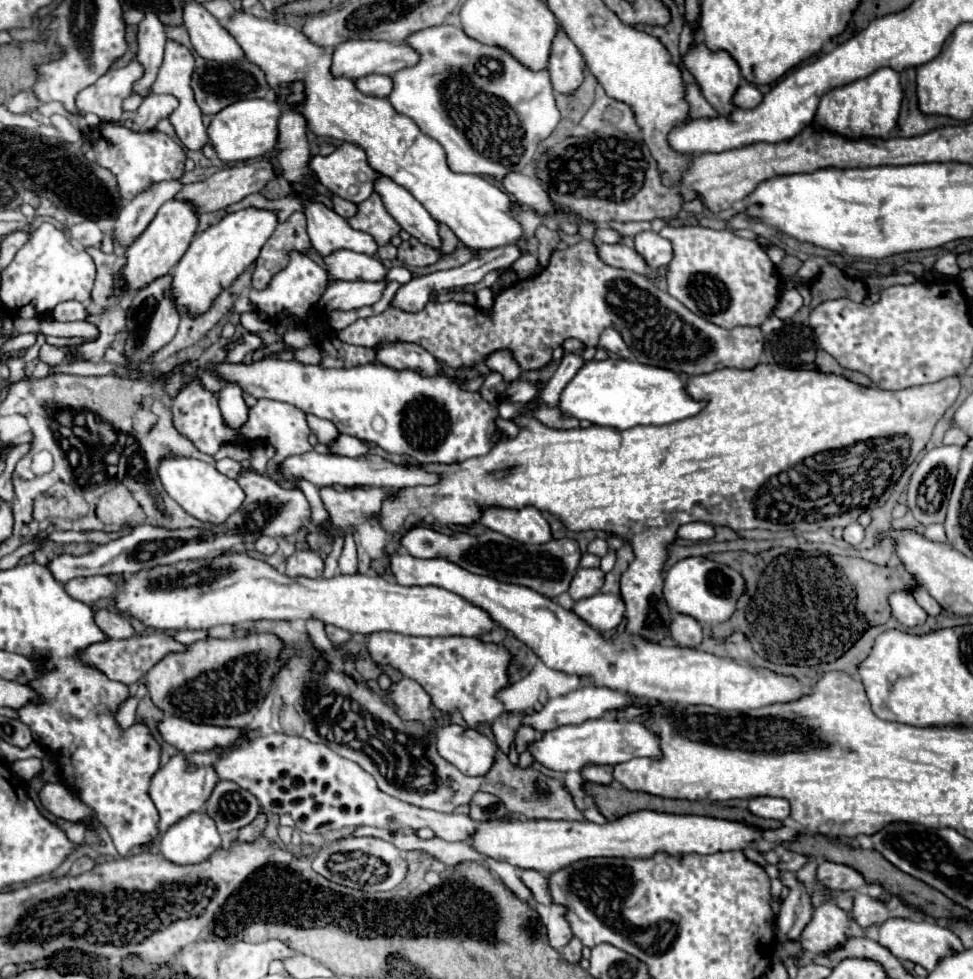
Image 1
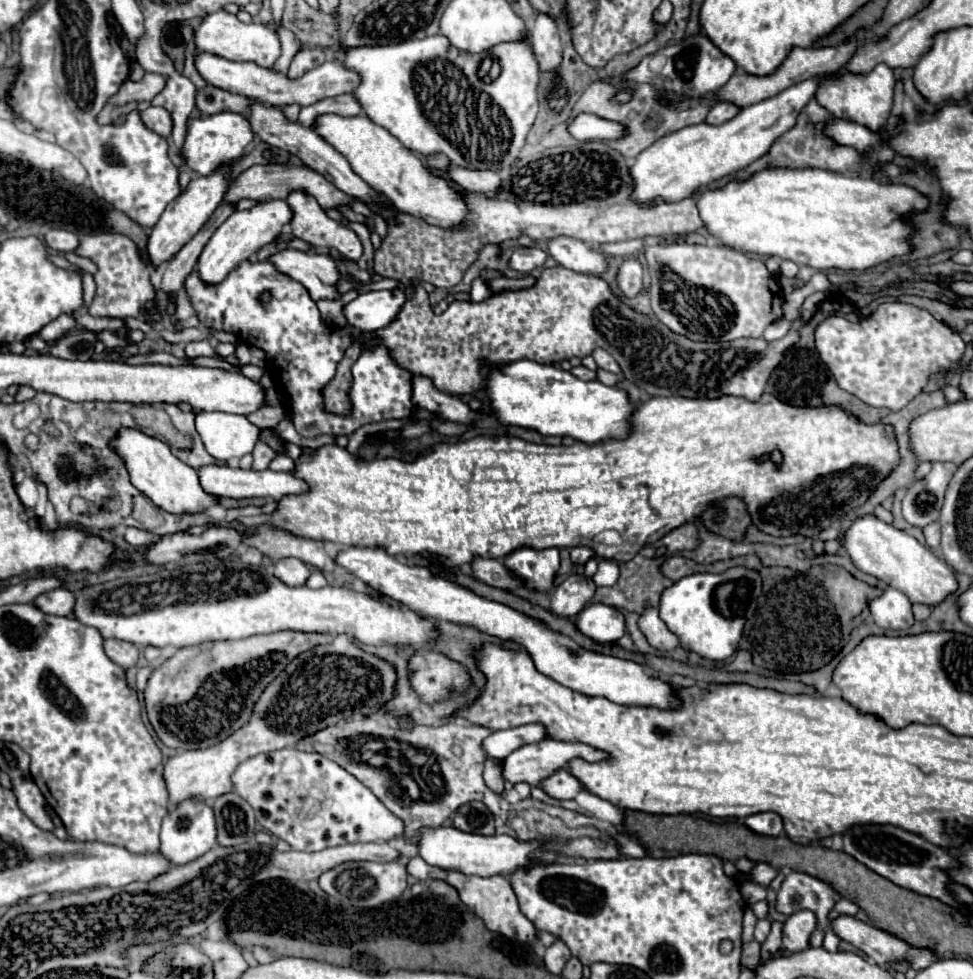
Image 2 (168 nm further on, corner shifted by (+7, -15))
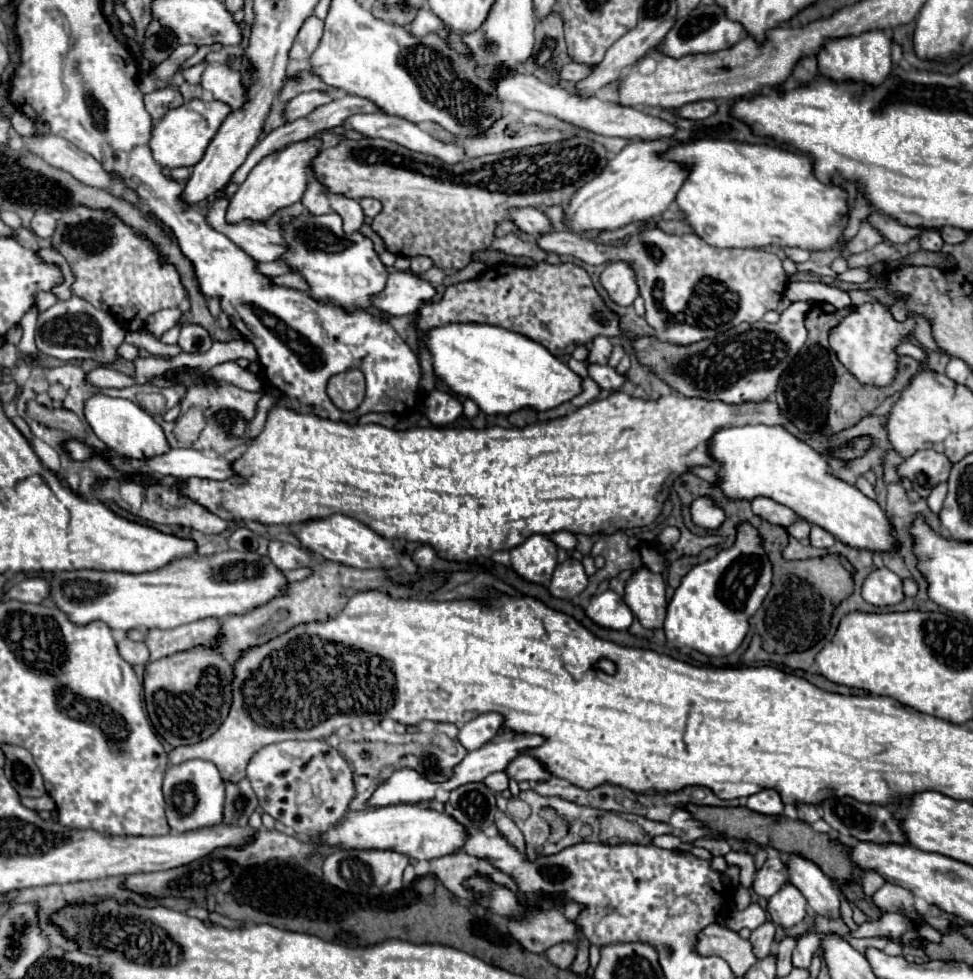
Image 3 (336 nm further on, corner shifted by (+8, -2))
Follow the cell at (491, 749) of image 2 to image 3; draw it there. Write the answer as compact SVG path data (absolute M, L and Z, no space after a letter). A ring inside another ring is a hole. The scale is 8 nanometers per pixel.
M497 712L481 714L459 728L459 742L467 750L479 750L487 742L491 742L491 738L497 736L503 730L503 726L505 726L505 718L501 714Z

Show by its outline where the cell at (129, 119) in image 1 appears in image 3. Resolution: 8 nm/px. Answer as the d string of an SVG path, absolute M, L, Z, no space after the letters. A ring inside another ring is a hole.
M159 88L145 96L145 108L151 114L153 122L159 122L169 110L173 110L181 104L183 104L183 98L181 98L179 90L175 90L175 88Z

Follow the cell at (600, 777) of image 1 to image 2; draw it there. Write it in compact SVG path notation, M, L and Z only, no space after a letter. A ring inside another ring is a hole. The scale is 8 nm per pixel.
M554 771L550 779L542 779L540 789L554 799L574 799L584 787L568 771Z

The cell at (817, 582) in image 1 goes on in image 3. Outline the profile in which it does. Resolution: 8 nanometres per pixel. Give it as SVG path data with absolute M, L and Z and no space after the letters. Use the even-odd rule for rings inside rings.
M745 498L731 500L731 516L725 520L725 530L721 532L721 534L727 534L727 542L721 546L705 548L705 552L701 552L699 556L681 556L679 560L671 562L669 570L667 570L669 584L673 588L677 588L681 578L695 564L701 564L701 562L713 558L721 548L731 548L737 538L737 526L743 520L761 532L759 536L765 542L765 554L769 556L769 562L773 566L773 586L771 586L767 598L763 600L761 608L757 610L757 614L751 616L751 620L749 620L751 630L761 636L763 650L767 650L767 652L789 654L789 652L809 650L829 632L831 616L833 616L837 604L841 604L845 598L849 598L853 594L855 568L847 560L841 560L839 554L827 554L827 556L809 558L809 560L785 560L781 556L781 550L787 546L787 530L783 526L773 526L771 522L755 516Z

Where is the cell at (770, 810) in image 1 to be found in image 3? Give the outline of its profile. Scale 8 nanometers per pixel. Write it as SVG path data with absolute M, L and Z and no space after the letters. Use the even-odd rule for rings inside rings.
M763 790L759 794L749 796L747 808L753 812L759 812L759 814L769 814L769 816L781 816L783 814L781 796L775 790Z

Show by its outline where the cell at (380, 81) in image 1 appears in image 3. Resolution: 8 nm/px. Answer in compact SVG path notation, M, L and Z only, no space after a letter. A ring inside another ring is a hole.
M313 90L313 92L305 92L305 94L299 94L295 96L293 100L289 100L287 108L285 108L285 116L287 116L287 122L293 122L309 112L313 112L317 106L323 106L323 104L329 104L333 98L329 92L325 90Z

